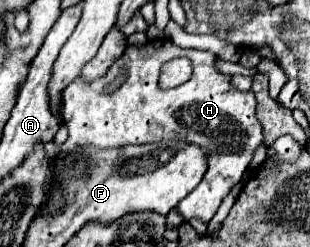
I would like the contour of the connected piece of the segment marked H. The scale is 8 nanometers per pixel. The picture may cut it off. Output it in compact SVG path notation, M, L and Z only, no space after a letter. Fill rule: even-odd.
M156 39L144 47L128 45L124 55L110 67L110 71L92 83L84 83L78 77L70 87L64 89L62 119L68 127L68 138L61 146L60 157L74 151L76 145L98 145L98 147L120 147L140 145L158 141L186 141L202 147L208 153L208 171L198 187L186 195L176 211L184 221L200 219L208 223L222 199L240 183L246 173L254 151L264 145L262 125L256 117L256 99L252 91L238 91L228 81L228 75L218 73L214 67L216 55L196 49L180 49L168 39ZM177 57L188 57L194 67L194 75L188 83L176 89L160 89L158 77L164 63ZM118 69L126 71L124 83L116 91L106 91L108 83L118 77Z

